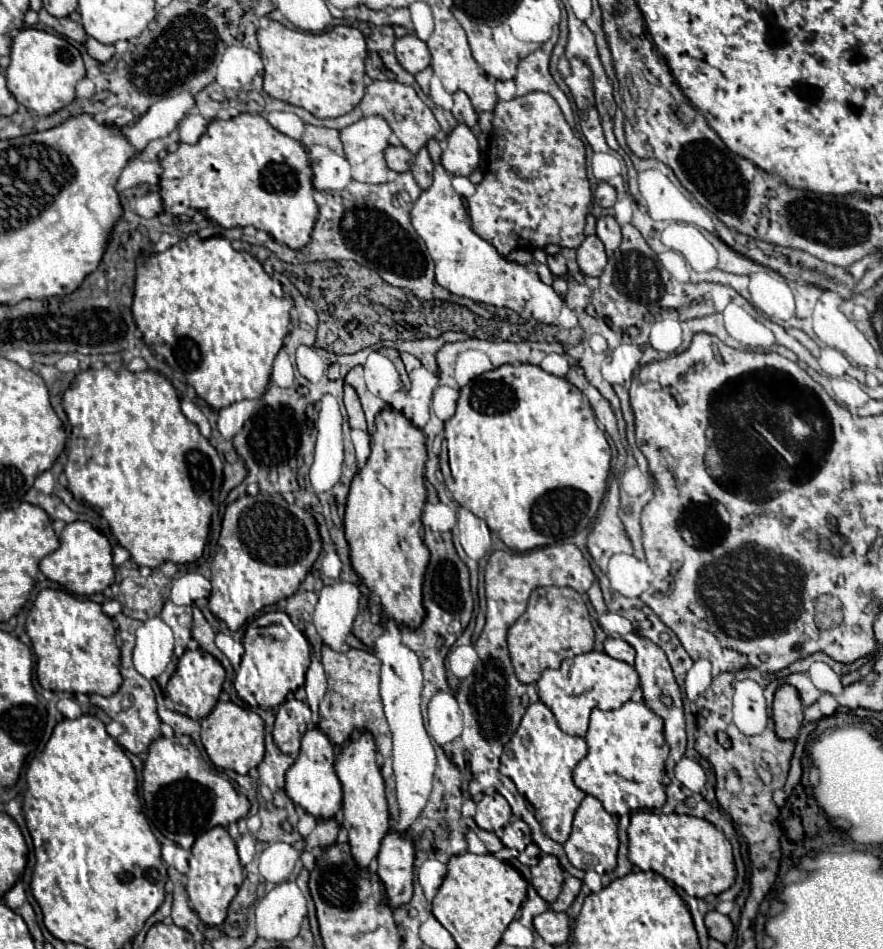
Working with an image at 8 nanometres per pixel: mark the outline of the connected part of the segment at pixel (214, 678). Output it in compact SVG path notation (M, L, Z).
M185 650L185 654L179 658L177 672L171 676L167 684L167 696L179 714L185 714L193 720L203 720L217 704L223 680L225 680L225 670L209 652Z

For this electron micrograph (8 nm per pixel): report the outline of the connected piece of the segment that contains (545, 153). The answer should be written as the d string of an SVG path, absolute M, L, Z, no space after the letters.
M531 92L495 106L487 162L489 164L483 180L475 186L475 194L469 196L471 228L475 230L475 234L491 242L503 256L521 246L529 246L527 250L537 250L531 246L543 248L547 244L557 244L561 248L577 248L583 242L577 248L577 262L581 272L587 276L599 276L603 272L607 264L603 242L597 236L585 238L583 234L585 216L589 214L593 204L591 184L585 170L585 146L573 134L563 112L559 110L559 106L555 106L555 100L549 94Z

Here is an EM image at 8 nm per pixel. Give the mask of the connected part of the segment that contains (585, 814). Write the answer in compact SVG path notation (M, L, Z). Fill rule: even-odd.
M587 796L575 812L573 832L569 840L563 844L569 862L579 870L593 870L597 874L607 874L613 872L617 866L617 846L619 838L617 838L615 818L603 808L603 804L597 798Z

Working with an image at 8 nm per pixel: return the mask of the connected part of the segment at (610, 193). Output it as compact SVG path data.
M601 182L597 186L597 190L595 190L595 204L599 204L601 208L611 208L615 204L615 200L617 200L615 188L605 184L605 182Z

